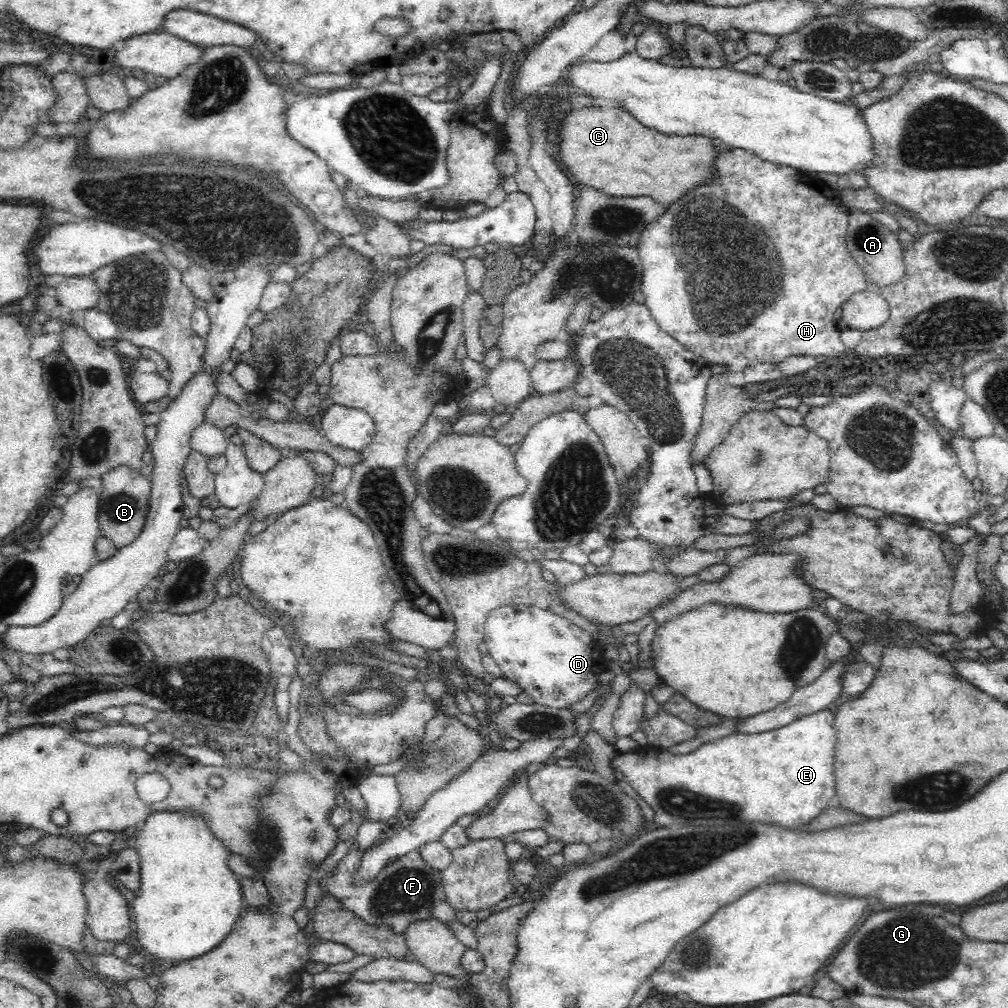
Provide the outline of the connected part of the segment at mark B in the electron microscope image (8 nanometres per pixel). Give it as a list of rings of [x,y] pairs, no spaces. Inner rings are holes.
[[[117,466],[112,470],[102,474],[100,482],[102,489],[99,491],[99,506],[98,506],[98,528],[99,534],[110,539],[117,546],[122,548],[129,545],[142,531],[145,525],[147,514],[150,510],[150,503],[153,494],[153,473],[145,476],[139,470],[141,467]]]

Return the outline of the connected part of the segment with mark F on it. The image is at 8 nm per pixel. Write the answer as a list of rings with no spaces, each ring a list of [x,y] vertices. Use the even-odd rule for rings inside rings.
[[[353,848],[338,864],[335,876],[322,880],[320,887],[324,893],[330,894],[344,905],[344,908],[365,919],[366,922],[388,922],[390,926],[403,934],[414,920],[430,917],[428,908],[436,900],[444,900],[442,884],[438,881],[438,871],[424,865],[419,851],[392,862],[374,881],[358,888],[350,884],[350,870],[354,870],[354,866],[358,864],[358,858],[362,856],[361,852]]]

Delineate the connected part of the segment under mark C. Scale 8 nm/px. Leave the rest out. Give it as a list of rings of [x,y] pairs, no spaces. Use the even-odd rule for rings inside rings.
[[[575,107],[564,119],[560,139],[561,162],[576,176],[578,182],[596,190],[604,190],[610,196],[648,196],[660,204],[668,204],[666,207],[669,207],[678,202],[686,192],[721,180],[721,171],[717,169],[717,164],[722,153],[716,146],[717,142],[707,137],[672,136],[658,132],[653,127],[644,126],[630,112],[616,108]]]

